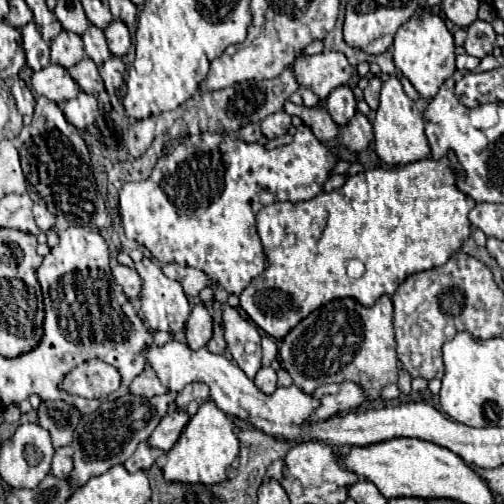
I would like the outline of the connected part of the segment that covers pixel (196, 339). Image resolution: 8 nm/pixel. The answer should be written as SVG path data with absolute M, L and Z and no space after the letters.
M203 304L193 306L191 316L187 320L187 326L185 326L187 346L191 350L205 348L207 342L211 340L211 332L213 332L213 326L211 326L211 316L209 316L207 308Z

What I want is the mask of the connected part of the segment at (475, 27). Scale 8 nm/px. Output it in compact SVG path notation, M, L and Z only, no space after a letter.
M473 22L467 28L467 40L465 40L465 51L471 56L477 56L482 59L483 56L491 54L491 50L495 48L497 34L492 25L487 22Z

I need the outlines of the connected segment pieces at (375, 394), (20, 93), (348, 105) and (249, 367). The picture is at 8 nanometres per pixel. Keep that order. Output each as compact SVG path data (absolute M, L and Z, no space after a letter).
M381 296L373 308L365 308L359 302L345 298L333 300L323 308L311 312L301 324L297 324L281 342L279 358L283 360L283 368L291 374L293 384L303 392L313 394L317 386L333 384L333 382L357 382L367 392L369 400L379 398L379 390L385 384L397 382L397 352L395 352L395 334L393 334L393 304L389 296Z
M15 78L13 84L11 84L11 94L17 102L17 110L23 114L23 116L31 116L33 108L35 108L35 98L31 94L31 90L27 88L27 84L21 80L21 78Z
M347 84L335 88L335 90L327 96L325 106L327 106L331 118L333 118L339 126L345 126L345 124L351 120L351 116L357 112L357 100L355 100L355 96L353 96L353 90L351 90Z
M223 304L221 308L223 308L223 328L227 348L233 360L239 364L239 368L249 378L255 378L255 374L261 368L261 342L257 326L241 318L235 308L227 304Z

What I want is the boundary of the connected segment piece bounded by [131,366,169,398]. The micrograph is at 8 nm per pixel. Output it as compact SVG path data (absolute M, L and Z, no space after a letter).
M145 368L133 382L131 382L131 394L135 396L143 396L143 398L151 398L151 396L159 396L159 394L167 394L169 390L159 384L159 378L155 376L153 368Z

